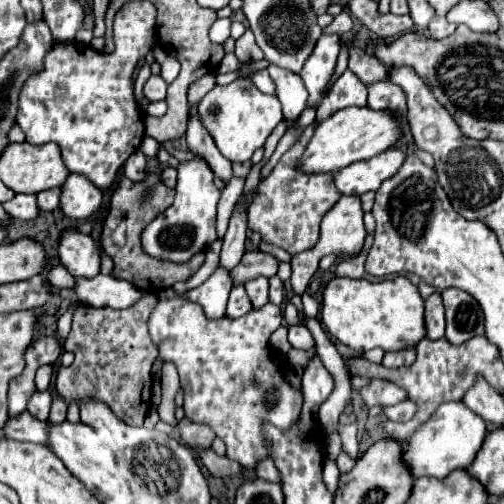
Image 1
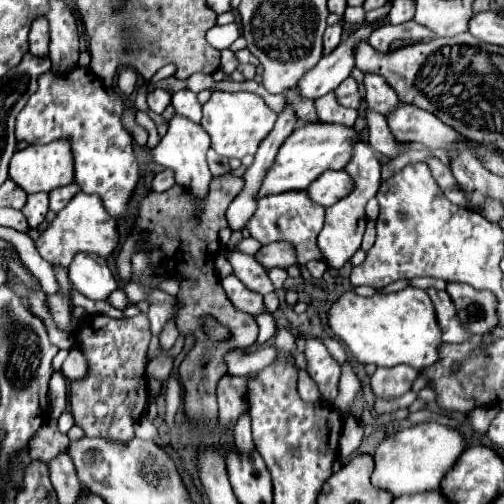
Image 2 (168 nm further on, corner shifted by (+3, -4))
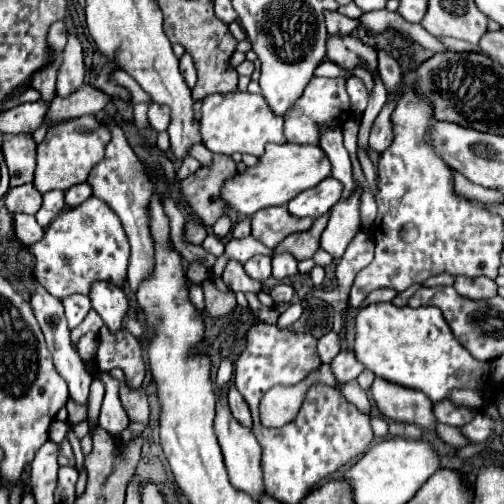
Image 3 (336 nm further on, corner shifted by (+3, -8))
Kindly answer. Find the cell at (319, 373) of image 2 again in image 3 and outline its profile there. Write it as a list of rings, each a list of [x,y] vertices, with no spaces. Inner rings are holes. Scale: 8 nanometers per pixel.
[[[342,350],[340,354],[334,356],[334,360],[330,362],[330,368],[332,368],[332,374],[336,378],[338,392],[342,392],[342,386],[348,384],[350,380],[354,380],[364,370],[364,366],[354,358],[354,354],[346,352],[346,350]]]

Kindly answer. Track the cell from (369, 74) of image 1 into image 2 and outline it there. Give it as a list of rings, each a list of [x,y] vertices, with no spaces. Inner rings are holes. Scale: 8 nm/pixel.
[[[366,74],[364,84],[366,84],[366,102],[372,110],[380,112],[382,116],[388,116],[390,112],[394,112],[398,108],[400,100],[398,100],[396,92],[392,92],[392,88],[388,88],[388,84],[382,76]]]

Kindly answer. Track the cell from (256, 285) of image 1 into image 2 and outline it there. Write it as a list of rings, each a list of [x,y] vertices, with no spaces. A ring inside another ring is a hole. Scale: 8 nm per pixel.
[[[232,252],[230,254],[230,264],[234,268],[234,274],[254,292],[260,292],[262,296],[266,296],[268,292],[274,290],[270,278],[268,278],[268,272],[266,268],[254,258],[254,256],[248,256],[248,254],[242,254],[242,252]]]

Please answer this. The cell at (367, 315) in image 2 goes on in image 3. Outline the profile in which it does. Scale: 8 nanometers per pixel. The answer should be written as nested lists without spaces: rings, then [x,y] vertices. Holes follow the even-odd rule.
[[[392,302],[360,308],[356,316],[354,352],[356,360],[360,360],[360,364],[376,376],[402,386],[418,388],[432,402],[444,400],[452,388],[460,388],[458,372],[462,362],[476,362],[454,338],[438,308],[398,308]]]

